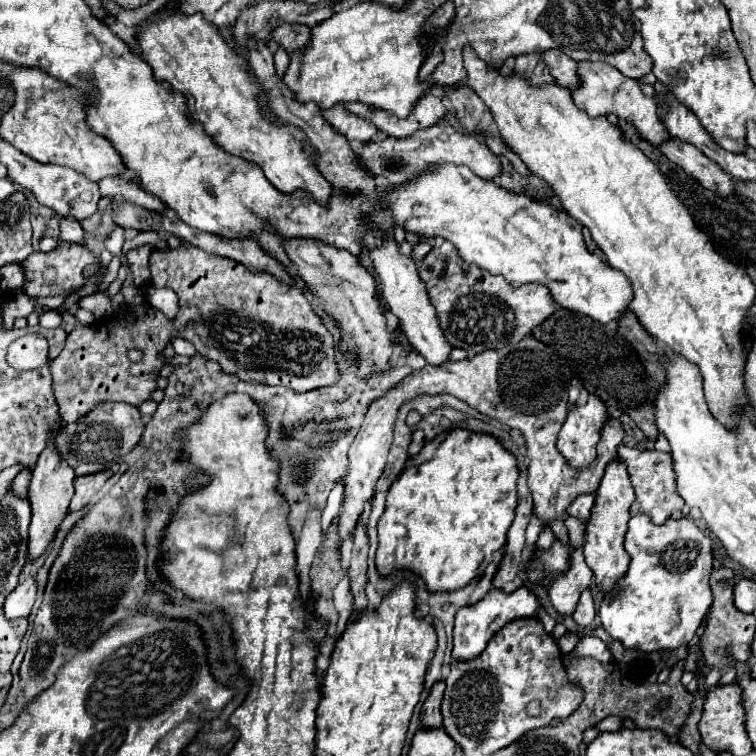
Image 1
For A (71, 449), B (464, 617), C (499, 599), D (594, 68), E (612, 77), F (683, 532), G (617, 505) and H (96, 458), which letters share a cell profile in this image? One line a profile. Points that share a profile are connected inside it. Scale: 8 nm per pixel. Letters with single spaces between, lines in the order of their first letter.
A H
B C
D E
F
G

